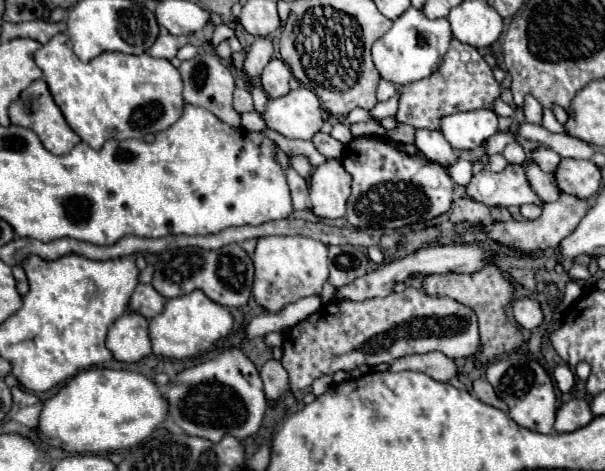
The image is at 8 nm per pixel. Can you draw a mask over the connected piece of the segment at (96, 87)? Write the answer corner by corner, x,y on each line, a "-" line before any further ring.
56,34
40,46
40,50
34,54
34,60
38,68
44,72
44,80
48,84
48,90
56,102
56,106
62,110
66,124
94,150
100,150
102,144
110,138
138,138
142,140
146,134
156,134
160,130
166,130
172,126
184,110
182,100
182,78
180,72
170,64
166,58
152,58
150,54
124,54
124,52
104,52
90,62
82,62
74,50
72,42
66,34

